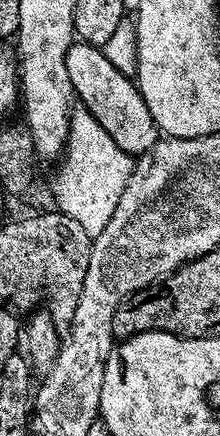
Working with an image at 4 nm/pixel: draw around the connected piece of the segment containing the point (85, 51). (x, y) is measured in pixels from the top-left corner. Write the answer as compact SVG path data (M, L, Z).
M82 41L72 42L66 51L65 69L68 70L74 96L111 135L119 148L132 157L138 157L153 147L159 138L159 130L152 121L152 114L136 82L115 68L105 57L102 48Z

